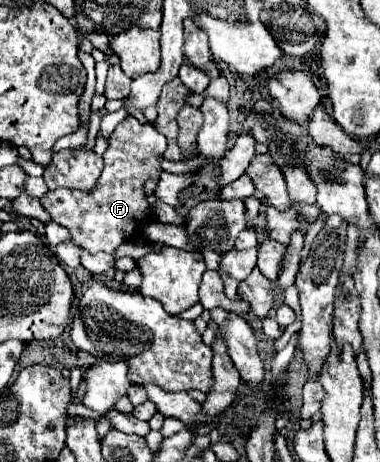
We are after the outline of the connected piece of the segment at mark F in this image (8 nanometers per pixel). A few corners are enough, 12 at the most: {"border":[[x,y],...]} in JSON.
{"border":[[128,116],[88,192],[40,202],[70,240],[114,256],[154,220],[144,182],[166,138]]}

